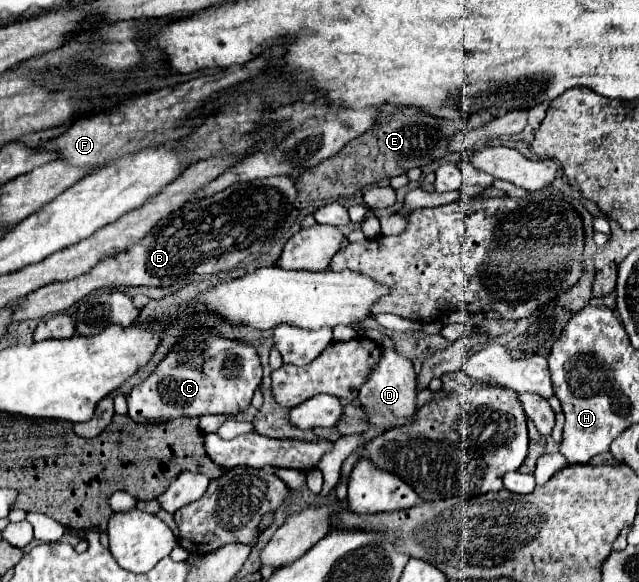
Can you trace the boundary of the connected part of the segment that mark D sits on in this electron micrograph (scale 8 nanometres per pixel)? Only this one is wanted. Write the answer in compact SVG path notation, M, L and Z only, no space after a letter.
M384 350L376 370L368 376L366 384L360 388L358 402L360 406L364 406L364 410L368 410L368 424L380 430L390 430L414 422L418 408L416 408L416 372L412 368L412 362L400 356L396 350Z

